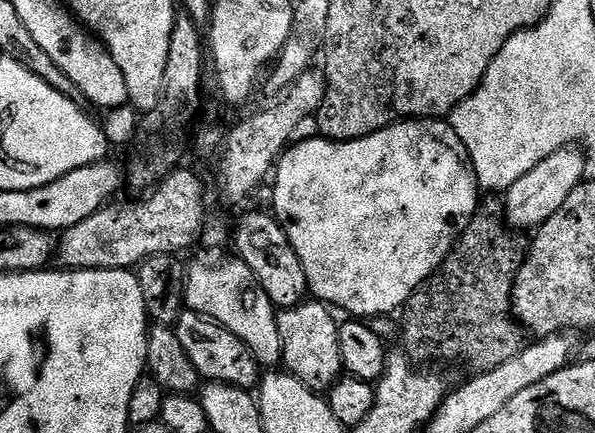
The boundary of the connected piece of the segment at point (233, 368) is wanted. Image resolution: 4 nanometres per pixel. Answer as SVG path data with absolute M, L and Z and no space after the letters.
M186 311L177 321L176 332L180 347L184 347L188 359L192 359L192 367L196 367L199 378L210 383L235 385L249 390L259 384L260 366L257 359L252 355L252 351L248 351L248 347L244 347L244 343L240 343L240 339L236 339L236 335L232 335L232 331L198 313Z

